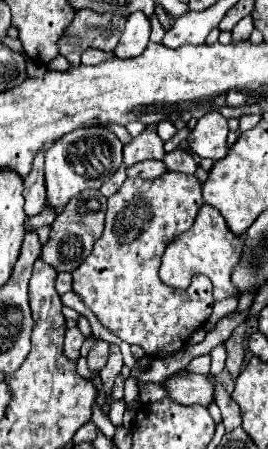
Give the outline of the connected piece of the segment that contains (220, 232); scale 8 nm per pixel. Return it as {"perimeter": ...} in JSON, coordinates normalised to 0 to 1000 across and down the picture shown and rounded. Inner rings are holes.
{"perimeter":[[[757,454],[728,486],[728,499],[690,521],[653,530],[638,548],[623,548],[593,597],[593,619],[638,641],[698,641],[728,610],[765,610],[795,628],[802,668],[862,664],[892,655],[892,646],[862,628],[862,610],[892,592],[907,543],[914,543],[914,526],[877,526],[847,508],[832,481],[795,459]]]}

